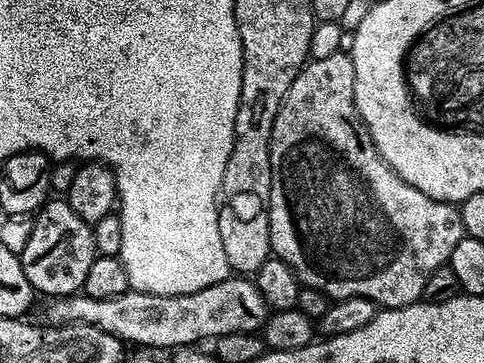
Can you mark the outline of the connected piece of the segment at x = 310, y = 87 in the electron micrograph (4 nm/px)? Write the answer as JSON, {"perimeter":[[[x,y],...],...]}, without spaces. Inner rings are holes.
{"perimeter":[[[339,52],[322,59],[311,59],[300,69],[294,84],[290,84],[290,88],[278,108],[278,116],[274,120],[274,128],[270,136],[272,183],[270,184],[268,219],[270,220],[272,254],[282,259],[295,272],[296,278],[301,284],[310,288],[318,288],[318,292],[322,292],[330,300],[339,300],[350,296],[366,296],[366,300],[375,302],[377,307],[386,310],[413,306],[414,303],[423,299],[426,280],[430,280],[430,275],[433,272],[438,272],[438,268],[447,266],[450,252],[454,252],[458,240],[462,240],[466,236],[462,216],[453,203],[434,200],[430,196],[426,196],[426,192],[418,192],[418,188],[406,184],[406,180],[402,180],[402,176],[398,176],[398,172],[394,172],[394,168],[390,168],[390,164],[386,164],[386,160],[376,151],[375,146],[366,144],[357,122],[356,105],[354,104],[354,64],[351,53]]]}

